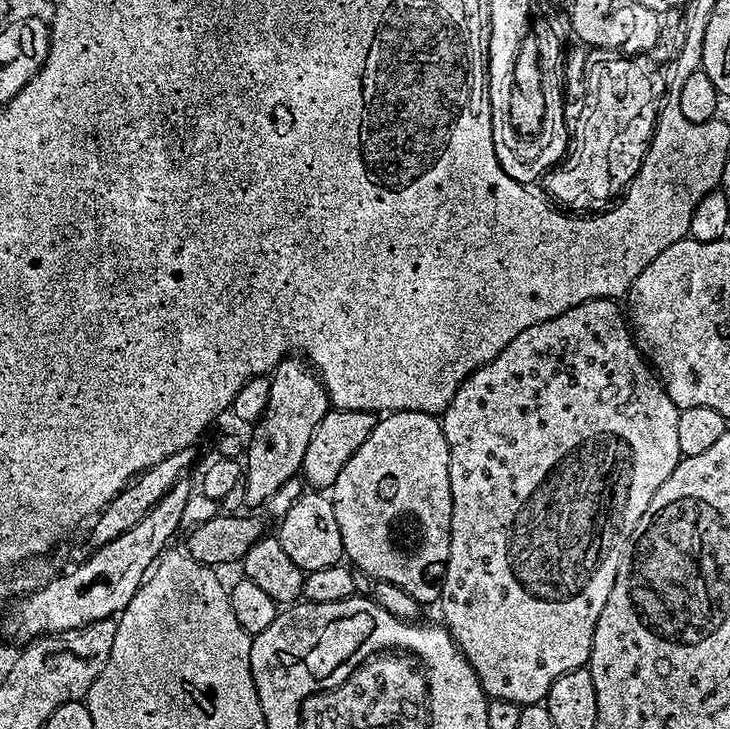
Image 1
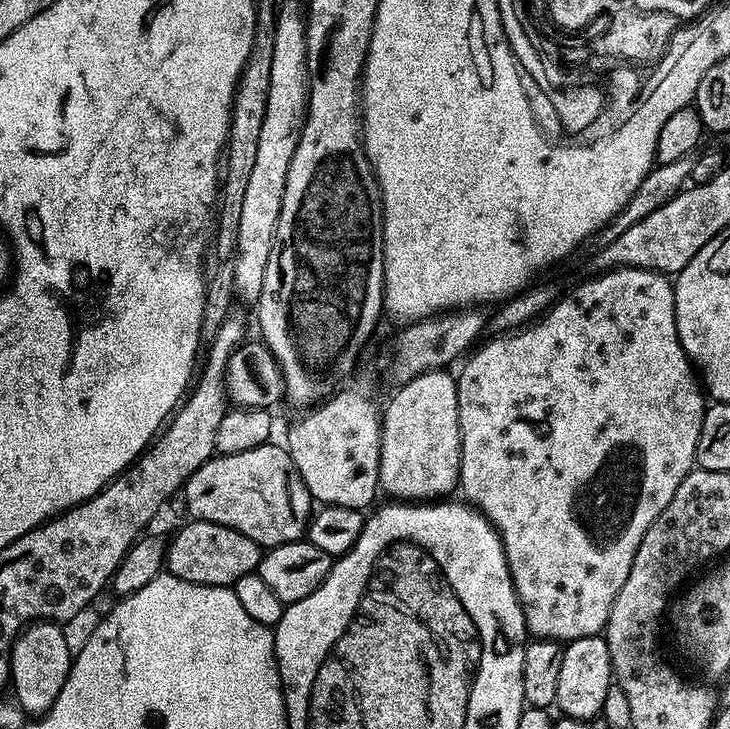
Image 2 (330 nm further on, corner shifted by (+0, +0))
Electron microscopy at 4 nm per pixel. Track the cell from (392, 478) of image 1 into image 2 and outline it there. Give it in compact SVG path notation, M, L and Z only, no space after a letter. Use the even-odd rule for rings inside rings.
M437 370L435 372L424 372L418 378L399 385L395 389L388 408L383 409L382 425L380 427L380 488L385 497L396 502L436 502L441 498L448 498L453 491L457 491L460 482L460 423L458 422L458 394L456 393L456 376L448 370Z

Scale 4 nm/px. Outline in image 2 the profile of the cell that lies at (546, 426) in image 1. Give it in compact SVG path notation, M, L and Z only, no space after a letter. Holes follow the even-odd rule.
M613 268L591 278L593 280L584 280L577 288L570 289L565 296L563 293L556 303L539 317L538 322L511 334L493 335L493 340L485 339L463 361L464 369L456 376L460 423L458 488L461 493L464 491L463 499L496 527L496 532L504 544L516 597L524 611L524 624L529 633L538 640L567 642L587 636L598 636L607 629L614 598L618 598L618 590L622 590L630 574L634 554L646 530L650 530L658 514L666 510L670 498L674 498L674 490L678 490L682 478L688 476L696 463L698 434L702 430L702 418L706 407L706 396L698 383L694 365L688 359L678 338L673 281L665 273L651 272L648 268Z

